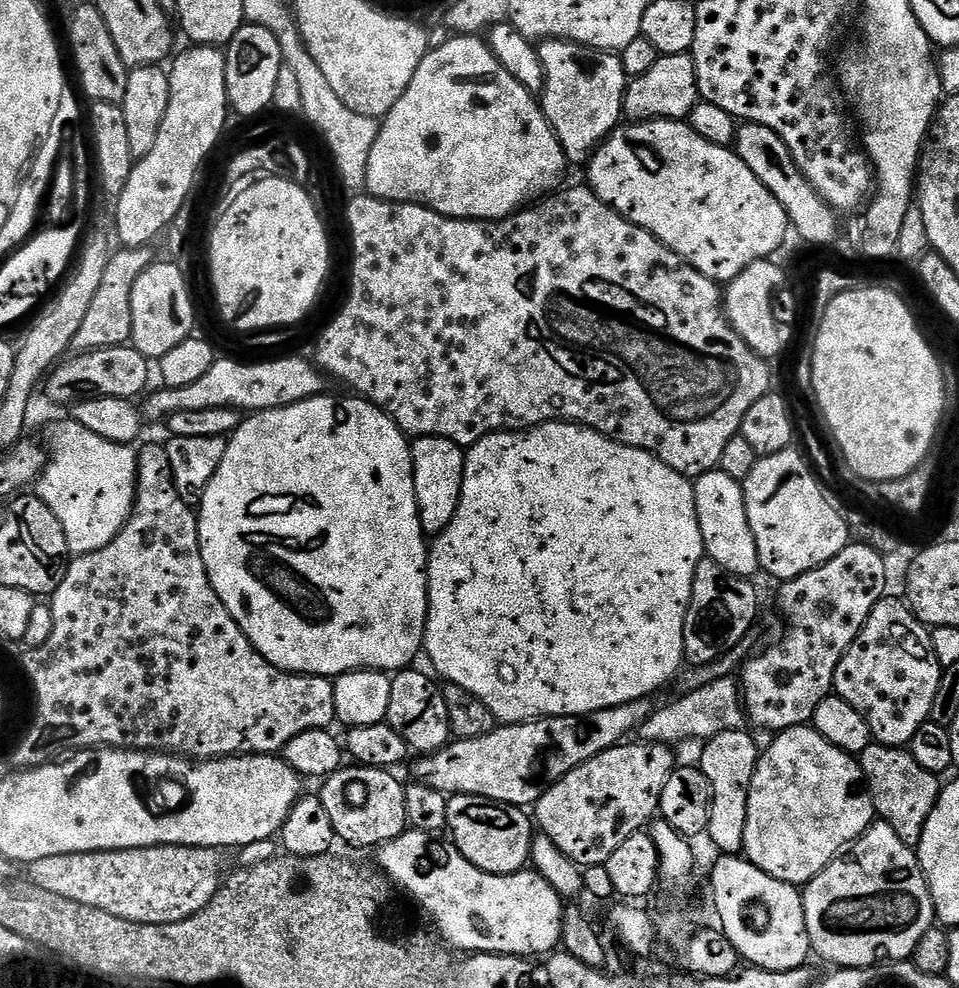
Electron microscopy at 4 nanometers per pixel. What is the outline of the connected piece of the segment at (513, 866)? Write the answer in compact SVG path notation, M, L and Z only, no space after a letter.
M454 796L448 802L448 827L451 843L471 864L495 876L521 871L532 855L534 824L523 807L500 804L481 796Z

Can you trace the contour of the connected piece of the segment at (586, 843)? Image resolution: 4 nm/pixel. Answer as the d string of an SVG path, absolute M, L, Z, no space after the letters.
M632 743L618 744L570 770L534 805L535 827L578 865L607 865L610 854L626 838L647 829L659 813L662 786L678 764L675 751L666 744Z

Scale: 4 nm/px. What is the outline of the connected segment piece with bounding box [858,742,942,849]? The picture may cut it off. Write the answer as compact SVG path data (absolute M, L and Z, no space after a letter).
M872 743L866 751L859 753L860 767L864 769L864 779L872 794L872 804L876 815L888 824L906 846L915 849L922 838L922 830L934 810L942 787L937 773L922 770L914 762L911 751L904 748L887 748L885 744Z

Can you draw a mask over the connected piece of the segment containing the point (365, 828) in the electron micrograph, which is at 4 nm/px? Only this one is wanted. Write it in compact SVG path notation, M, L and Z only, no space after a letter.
M341 767L339 772L327 777L318 789L322 806L334 822L334 830L341 841L356 848L372 848L397 840L408 828L406 818L405 785L395 780L391 771L382 768Z

